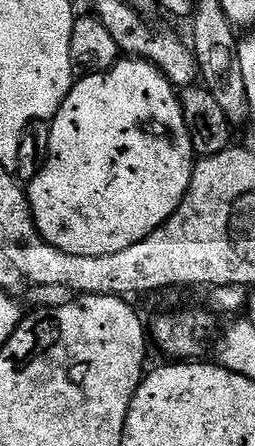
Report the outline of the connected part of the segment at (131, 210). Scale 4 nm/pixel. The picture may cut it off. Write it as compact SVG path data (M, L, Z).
M122 58L106 72L92 72L83 77L83 80L82 77L75 79L74 86L64 98L60 110L54 119L49 121L50 155L42 169L36 174L36 178L29 181L30 209L40 234L52 246L56 246L56 250L64 250L64 254L84 254L85 256L116 254L148 238L148 234L156 231L180 206L194 173L196 163L194 137L190 134L190 127L186 125L186 119L182 113L182 102L175 85L171 84L170 79L155 64L149 64L146 60L137 58Z

